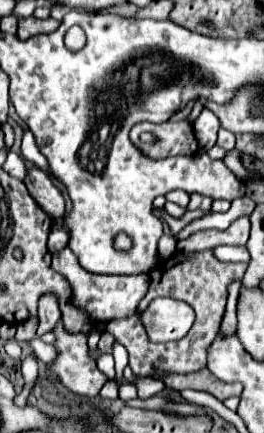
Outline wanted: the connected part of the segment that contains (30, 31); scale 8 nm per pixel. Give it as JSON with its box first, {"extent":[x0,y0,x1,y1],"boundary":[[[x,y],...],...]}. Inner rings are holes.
{"extent":[16,16,60,40],"boundary":[[[36,16],[18,18],[18,32],[16,32],[16,36],[18,36],[20,40],[26,40],[26,38],[36,36],[36,34],[54,32],[58,26],[60,26],[60,22],[54,20],[54,18],[46,18],[46,20],[40,20],[40,18],[36,18]]]}

